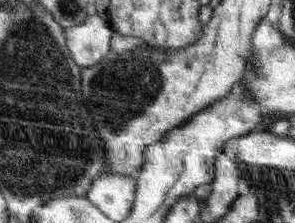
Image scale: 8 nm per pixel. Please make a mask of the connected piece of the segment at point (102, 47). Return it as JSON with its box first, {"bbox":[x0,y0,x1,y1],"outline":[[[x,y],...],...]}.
{"bbox":[64,16,114,66],"outline":[[[88,16],[75,26],[64,28],[64,37],[72,59],[79,66],[97,64],[109,51],[114,32],[107,18]]]}

